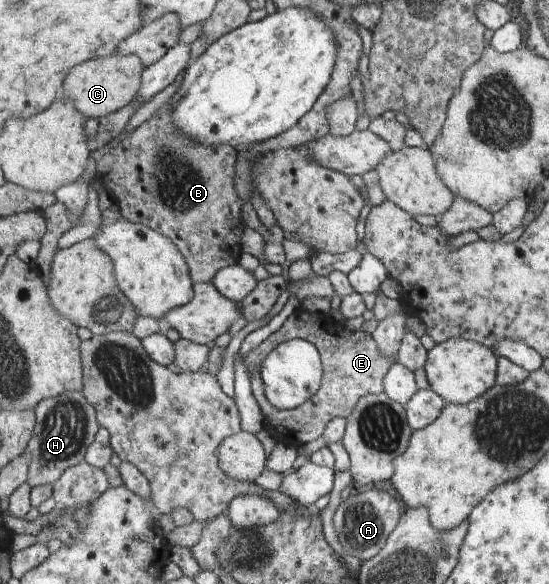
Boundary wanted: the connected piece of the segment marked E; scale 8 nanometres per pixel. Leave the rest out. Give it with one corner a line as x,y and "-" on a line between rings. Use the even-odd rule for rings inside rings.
301,307
299,311
296,310
296,314
289,316
286,323
277,331
249,351
243,361
246,368
250,368
253,393
264,415
265,429
271,432
276,441
299,448
300,445
311,441
312,437
323,437
324,429
327,429
330,421
350,417
358,401
363,400
365,396
382,394
384,377
387,377
388,371
397,360
388,357
380,350
379,343
372,334
360,330
348,331
343,322
334,321
332,315
324,312
310,313
-
295,336
312,341
320,349
321,357
324,357
324,385
320,387
320,392
316,393
315,397
306,401
301,407
282,411
272,407
266,397
261,367
266,357
271,355
278,345

